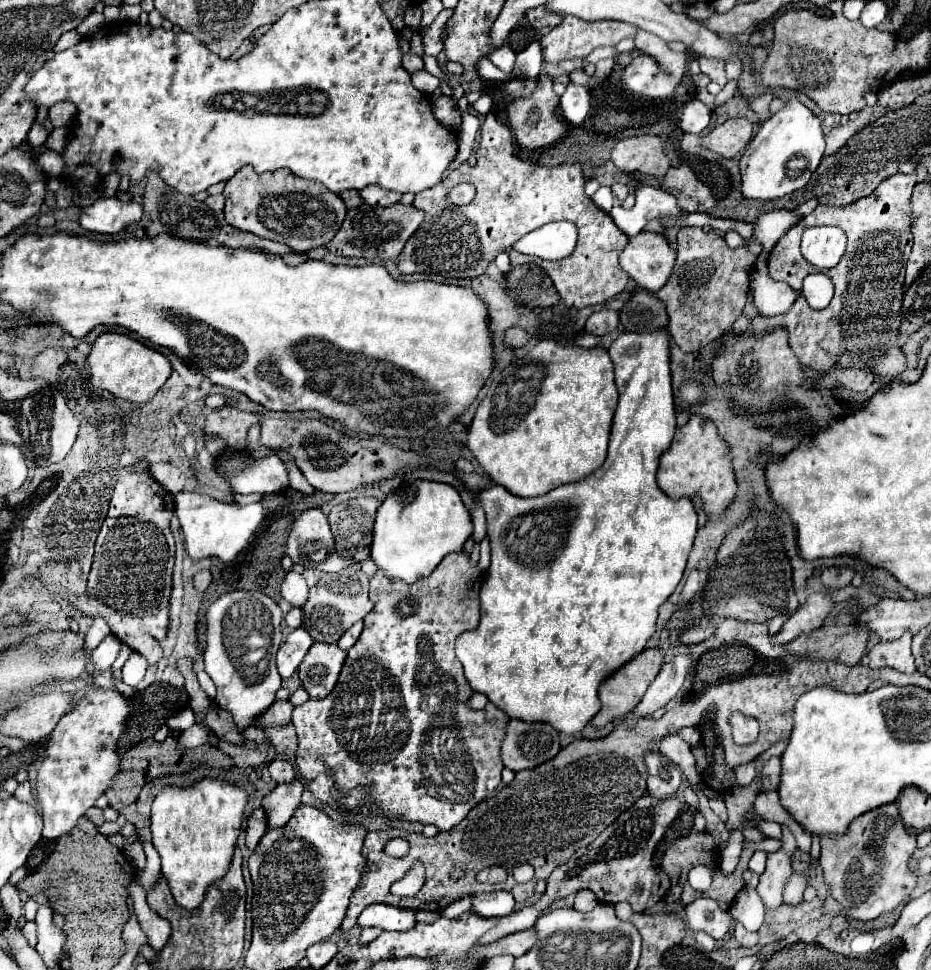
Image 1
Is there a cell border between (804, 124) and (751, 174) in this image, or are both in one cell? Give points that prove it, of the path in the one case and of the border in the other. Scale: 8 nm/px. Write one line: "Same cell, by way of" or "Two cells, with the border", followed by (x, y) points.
Same cell, by way of (768, 174)

